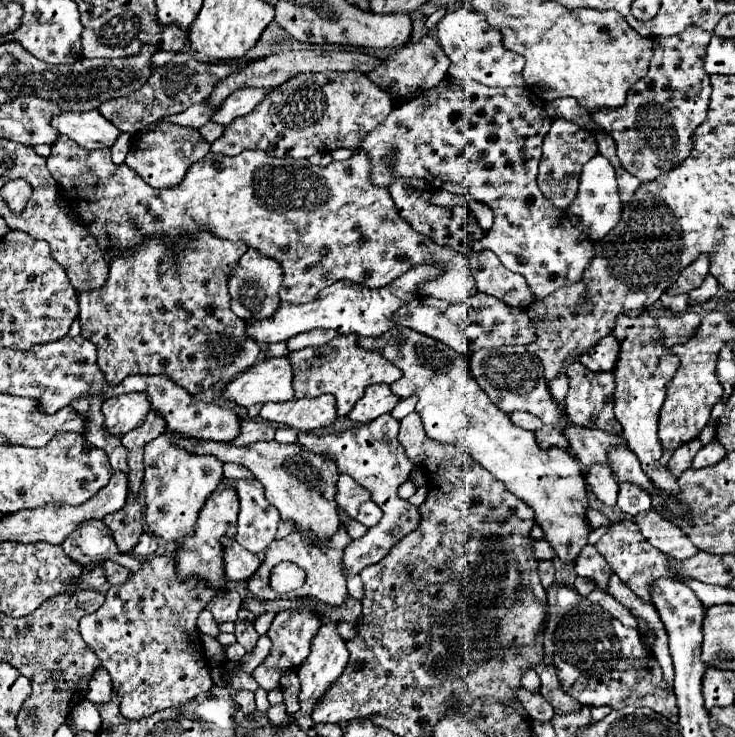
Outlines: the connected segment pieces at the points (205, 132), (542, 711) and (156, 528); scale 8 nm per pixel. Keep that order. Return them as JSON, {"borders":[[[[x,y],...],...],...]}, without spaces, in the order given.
{"borders":[[[[209,121],[207,125],[199,127],[199,133],[203,135],[203,139],[205,139],[205,141],[213,143],[219,135],[223,135],[223,129],[225,129],[225,125],[213,125],[213,121]]],[[[519,687],[517,689],[517,699],[521,701],[525,711],[535,721],[549,721],[555,715],[551,705],[547,705],[547,699],[539,691],[527,691],[525,687]]],[[[165,431],[145,449],[145,521],[153,535],[167,541],[191,535],[197,513],[223,477],[223,463],[217,457],[195,457],[177,445],[171,445],[175,433]]]]}

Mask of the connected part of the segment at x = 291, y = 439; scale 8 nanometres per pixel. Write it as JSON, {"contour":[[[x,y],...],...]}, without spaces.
{"contour":[[[279,427],[275,433],[275,441],[279,443],[295,443],[297,441],[297,431],[291,427]]]}

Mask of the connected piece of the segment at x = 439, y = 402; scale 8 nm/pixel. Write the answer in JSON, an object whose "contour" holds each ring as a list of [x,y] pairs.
{"contour":[[[399,325],[383,333],[381,339],[359,337],[359,345],[365,349],[381,349],[383,355],[403,371],[403,377],[391,385],[391,391],[401,399],[417,395],[415,411],[423,421],[425,433],[439,443],[471,447],[469,453],[473,459],[535,511],[537,525],[541,525],[545,539],[561,561],[573,563],[581,547],[587,545],[591,531],[585,521],[587,485],[577,459],[563,449],[539,449],[535,433],[513,425],[509,415],[495,407],[487,393],[479,389],[471,377],[467,359],[441,341]]]}

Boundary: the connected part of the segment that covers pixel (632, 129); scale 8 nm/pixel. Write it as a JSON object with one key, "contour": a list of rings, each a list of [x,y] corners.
{"contour":[[[691,27],[675,37],[655,39],[649,71],[627,93],[625,105],[621,105],[619,109],[595,109],[595,113],[591,113],[591,119],[615,139],[617,157],[621,159],[623,167],[629,173],[633,173],[639,181],[657,179],[661,173],[673,169],[683,159],[687,159],[693,149],[691,135],[693,135],[695,127],[705,121],[707,107],[709,107],[709,95],[711,95],[709,75],[703,69],[703,57],[705,57],[705,47],[707,47],[709,39],[711,39],[711,33],[697,29],[697,27]]]}

